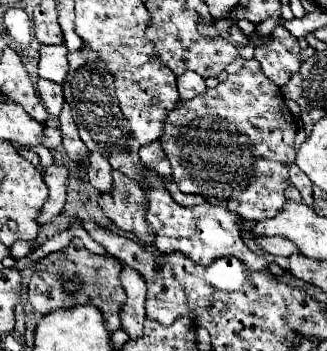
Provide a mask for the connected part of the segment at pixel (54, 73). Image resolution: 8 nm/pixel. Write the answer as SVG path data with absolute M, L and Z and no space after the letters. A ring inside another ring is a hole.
M41 46L41 60L39 60L39 76L51 80L55 84L63 84L69 72L67 62L67 48L61 46Z

